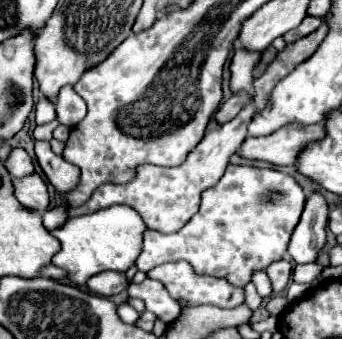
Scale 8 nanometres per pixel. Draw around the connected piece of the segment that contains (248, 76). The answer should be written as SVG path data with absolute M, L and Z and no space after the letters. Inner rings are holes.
M234 49L234 57L232 57L232 63L230 63L230 91L232 93L240 93L240 91L246 91L248 95L254 93L254 67L260 63L262 59L262 53L248 53L248 49Z

